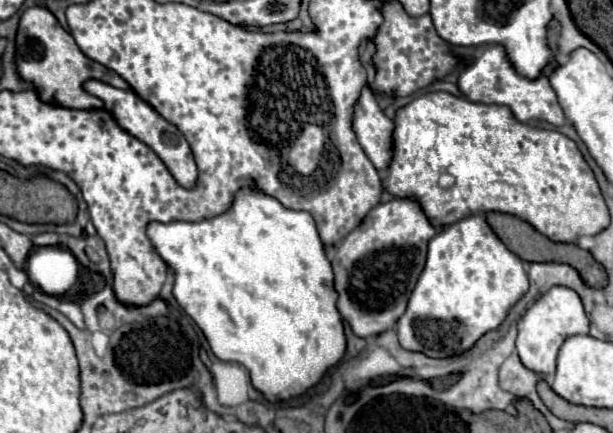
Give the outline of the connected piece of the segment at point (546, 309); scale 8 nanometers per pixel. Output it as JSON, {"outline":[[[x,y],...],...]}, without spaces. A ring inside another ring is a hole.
{"outline":[[[550,287],[520,319],[516,351],[522,359],[522,363],[526,363],[526,367],[530,367],[532,371],[536,371],[540,375],[554,375],[556,355],[558,355],[560,345],[568,337],[580,335],[580,333],[588,333],[582,299],[578,297],[576,291],[572,291],[568,287]]]}

